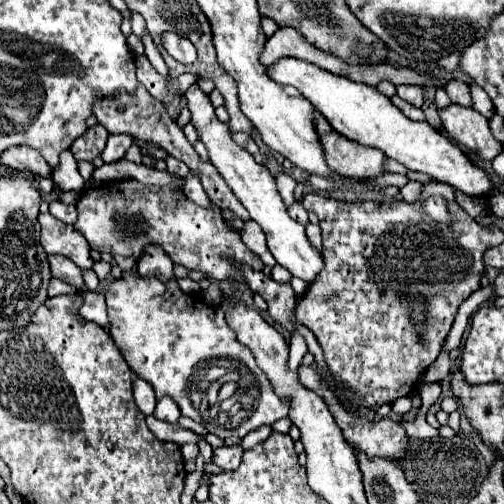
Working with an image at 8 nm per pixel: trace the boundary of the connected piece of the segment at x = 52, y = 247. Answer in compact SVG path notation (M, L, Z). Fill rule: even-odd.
M39 214L37 220L41 224L41 244L47 254L61 254L79 268L93 266L87 240L71 224L65 224L51 214Z

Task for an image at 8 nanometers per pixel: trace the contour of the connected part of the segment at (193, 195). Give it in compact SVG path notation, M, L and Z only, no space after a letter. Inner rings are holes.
M187 176L185 178L185 186L183 186L183 192L189 196L189 200L193 200L197 206L209 206L209 196L203 192L203 186L195 180L195 176Z

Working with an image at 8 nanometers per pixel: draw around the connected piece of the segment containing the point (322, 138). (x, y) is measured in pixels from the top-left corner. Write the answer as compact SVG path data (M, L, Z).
M315 112L315 130L331 172L345 178L369 178L383 174L383 152L339 136L339 132L335 132L319 112Z

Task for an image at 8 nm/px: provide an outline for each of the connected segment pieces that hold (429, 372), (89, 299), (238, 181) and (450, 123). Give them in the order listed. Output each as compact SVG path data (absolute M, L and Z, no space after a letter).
M442 350L441 354L439 354L439 358L419 376L419 380L417 380L417 384L431 384L431 382L441 382L447 374L449 374L449 370L451 370L451 366L453 366L453 362L449 360L449 352L447 350Z
M83 292L83 306L81 306L81 314L87 316L87 320L97 322L99 326L107 328L109 318L107 318L107 310L105 310L105 298L101 292Z
M197 84L189 86L189 90L185 92L183 98L187 98L187 108L191 112L191 124L195 126L195 130L199 134L199 140L205 144L211 164L219 170L219 174L223 176L227 186L233 190L233 194L239 198L239 202L247 208L251 220L255 220L261 226L261 230L265 232L269 252L273 254L277 264L287 268L293 276L303 278L307 284L313 282L315 276L323 268L321 252L317 252L309 244L309 240L305 236L305 228L301 224L297 224L287 214L287 208L285 208L285 204L283 204L283 200L281 200L281 196L275 188L275 178L271 176L271 172L263 164L257 164L247 150L239 148L233 142L227 124L221 124L217 120L215 108L211 106L209 96L205 92L201 92Z
M451 104L449 108L439 110L439 116L449 136L459 144L471 148L483 160L493 160L497 154L501 154L503 146L493 138L489 130L489 120L483 118L477 110Z

